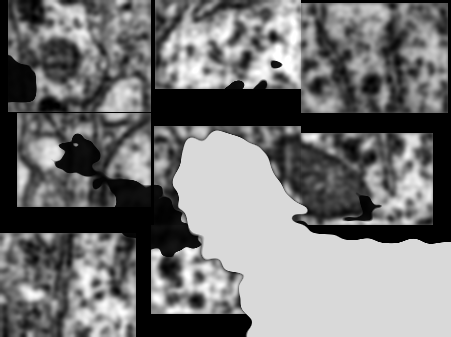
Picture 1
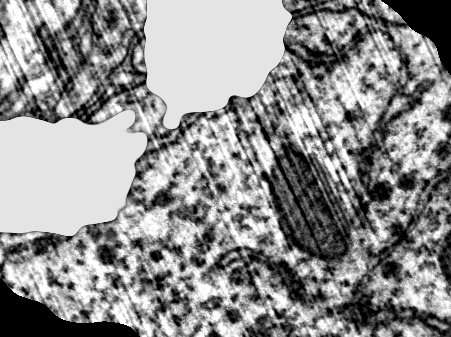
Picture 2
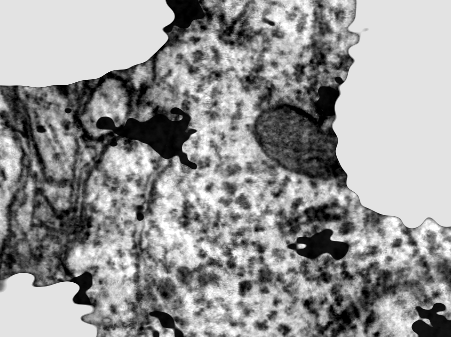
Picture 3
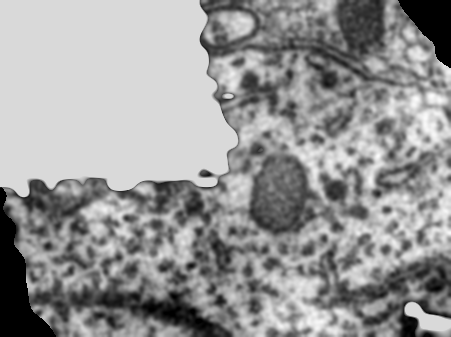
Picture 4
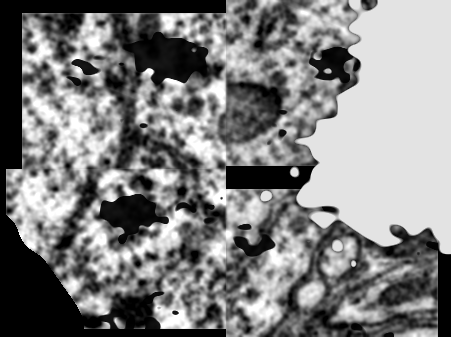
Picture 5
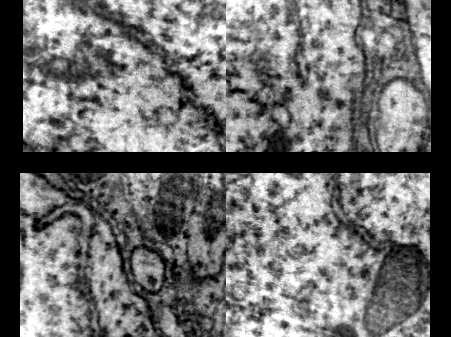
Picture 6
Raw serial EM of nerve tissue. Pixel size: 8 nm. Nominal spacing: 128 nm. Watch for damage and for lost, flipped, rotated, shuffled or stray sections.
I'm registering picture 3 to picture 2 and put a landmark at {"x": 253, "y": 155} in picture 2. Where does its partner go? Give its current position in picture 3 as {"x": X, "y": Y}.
{"x": 240, "y": 142}

